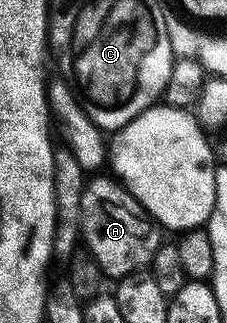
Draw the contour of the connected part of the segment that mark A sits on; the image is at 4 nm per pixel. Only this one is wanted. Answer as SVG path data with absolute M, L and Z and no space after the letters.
M92 177L85 182L84 192L82 193L82 205L80 206L80 233L82 243L86 248L87 254L100 266L101 272L105 276L108 275L112 281L119 281L125 275L133 275L135 271L143 271L151 264L155 253L162 244L161 228L157 226L151 215L145 211L134 198L134 196L124 188L124 184L115 178L96 179L100 177Z

